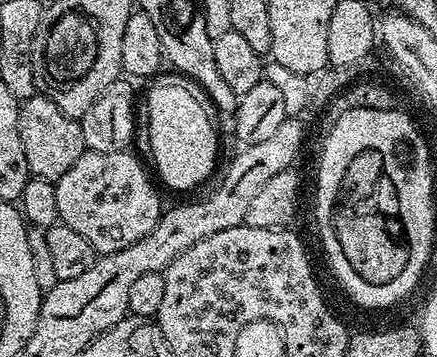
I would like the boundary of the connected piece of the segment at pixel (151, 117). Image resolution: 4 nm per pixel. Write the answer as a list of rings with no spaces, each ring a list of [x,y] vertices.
[[[179,82],[156,83],[148,91],[148,147],[152,150],[151,166],[154,171],[156,166],[155,174],[158,179],[160,174],[159,182],[161,184],[164,182],[166,186],[173,187],[176,191],[188,191],[191,187],[206,182],[216,167],[216,127],[212,124],[213,112],[205,96],[187,82]]]

